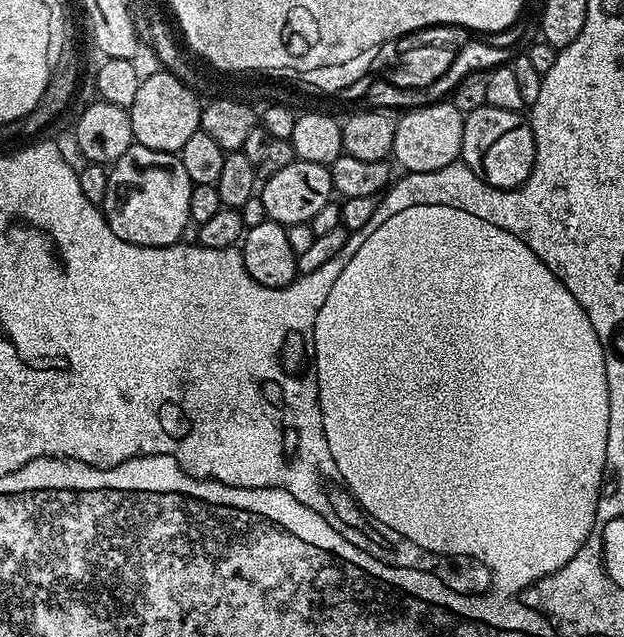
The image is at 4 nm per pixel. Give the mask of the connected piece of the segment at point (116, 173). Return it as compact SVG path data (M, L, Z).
M133 144L129 150L111 163L108 170L106 196L102 203L104 218L108 226L122 240L139 246L174 246L185 237L184 225L189 225L190 192L194 183L186 176L186 168L182 168L182 160L176 154L158 152L154 148Z

